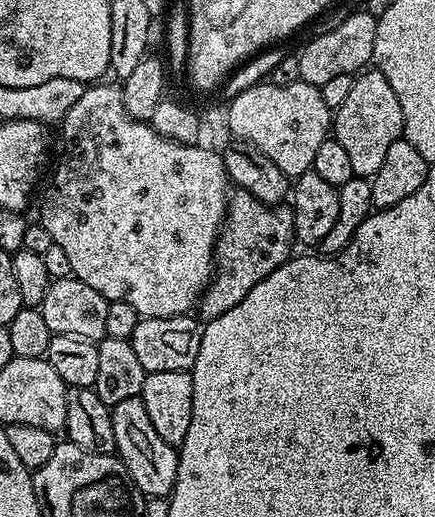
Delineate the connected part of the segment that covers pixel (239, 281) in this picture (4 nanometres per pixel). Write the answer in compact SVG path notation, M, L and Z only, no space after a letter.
M245 190L230 193L221 233L217 235L217 247L213 249L213 276L199 303L200 317L208 320L223 316L223 312L231 312L231 308L235 308L259 280L271 276L275 268L289 261L294 253L293 246L293 211L288 205L268 206Z

